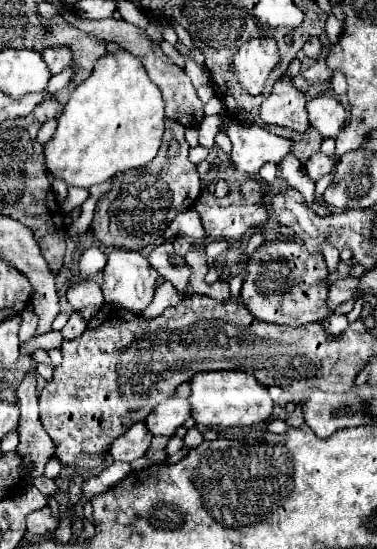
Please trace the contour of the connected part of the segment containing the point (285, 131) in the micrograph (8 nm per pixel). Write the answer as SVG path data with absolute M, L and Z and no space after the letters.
M270 126L270 132L278 132L278 136L290 136L290 140L294 140L292 154L298 156L300 162L306 162L312 154L320 152L322 136L318 134L318 130L314 126L308 126L306 132L296 132L286 126Z

